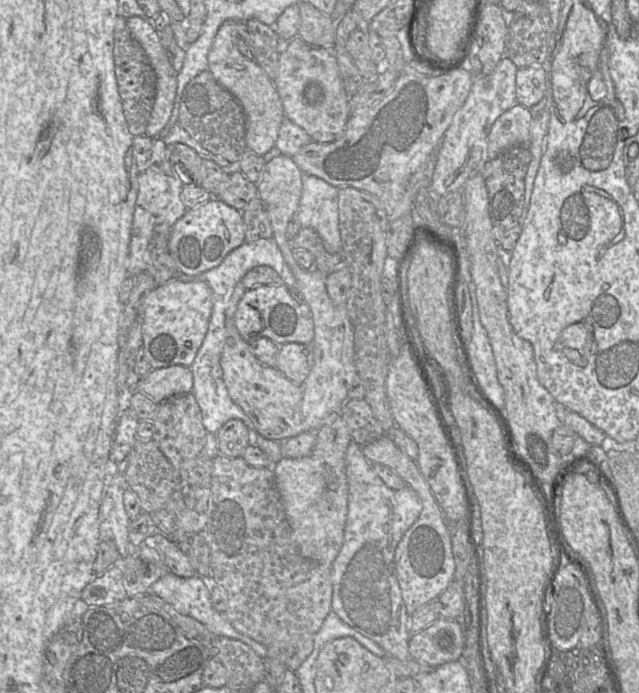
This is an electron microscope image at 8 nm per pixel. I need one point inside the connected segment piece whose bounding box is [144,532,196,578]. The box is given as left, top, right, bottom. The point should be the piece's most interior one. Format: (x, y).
(177, 562)

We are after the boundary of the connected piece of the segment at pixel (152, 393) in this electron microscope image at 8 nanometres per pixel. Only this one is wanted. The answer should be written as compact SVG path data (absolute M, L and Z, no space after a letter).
M181 365L152 369L141 379L134 391L145 394L158 404L191 393L193 388L191 369Z

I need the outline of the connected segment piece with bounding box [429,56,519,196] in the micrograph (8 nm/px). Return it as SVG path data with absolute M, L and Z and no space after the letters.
M503 57L494 70L486 76L474 76L469 95L453 117L437 149L437 161L429 189L435 196L462 191L472 175L481 172L488 158L488 135L495 121L518 104L516 74L518 67L508 57Z

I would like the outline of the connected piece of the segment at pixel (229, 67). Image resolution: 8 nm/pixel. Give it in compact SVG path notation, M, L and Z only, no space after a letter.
M226 21L218 29L208 53L208 71L241 104L246 117L246 146L263 156L275 146L285 116L273 80L255 61L246 59L237 49L239 24Z

